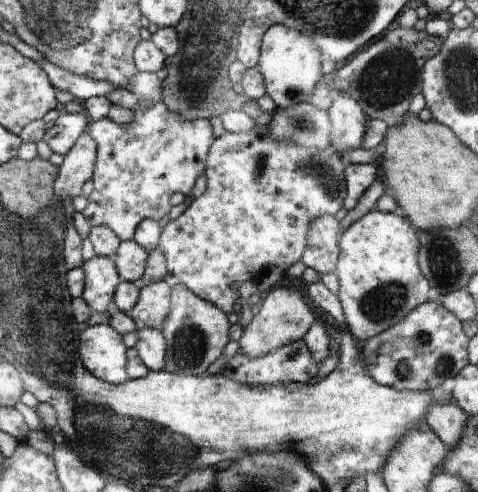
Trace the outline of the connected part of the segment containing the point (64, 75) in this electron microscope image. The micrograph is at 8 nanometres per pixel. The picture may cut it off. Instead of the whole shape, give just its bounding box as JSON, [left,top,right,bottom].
[41,60,116,101]

